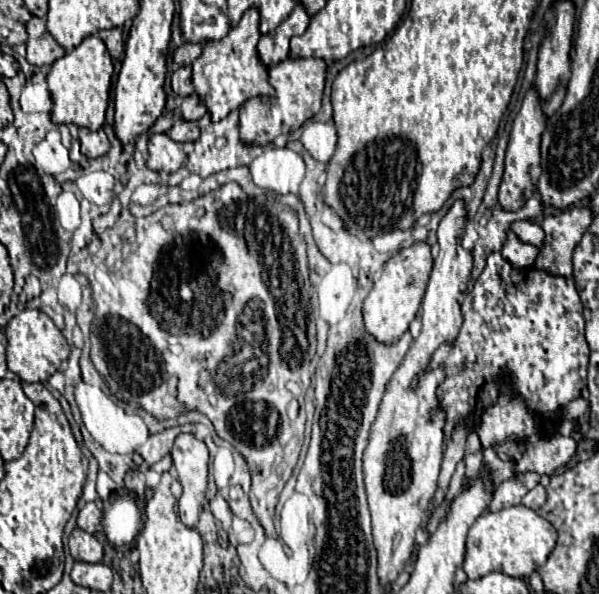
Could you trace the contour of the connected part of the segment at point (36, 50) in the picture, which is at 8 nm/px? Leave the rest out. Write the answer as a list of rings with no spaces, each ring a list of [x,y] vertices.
[[[33,16],[27,24],[27,60],[35,66],[51,66],[55,60],[59,60],[65,50],[59,46],[59,42],[49,34],[45,20]]]

